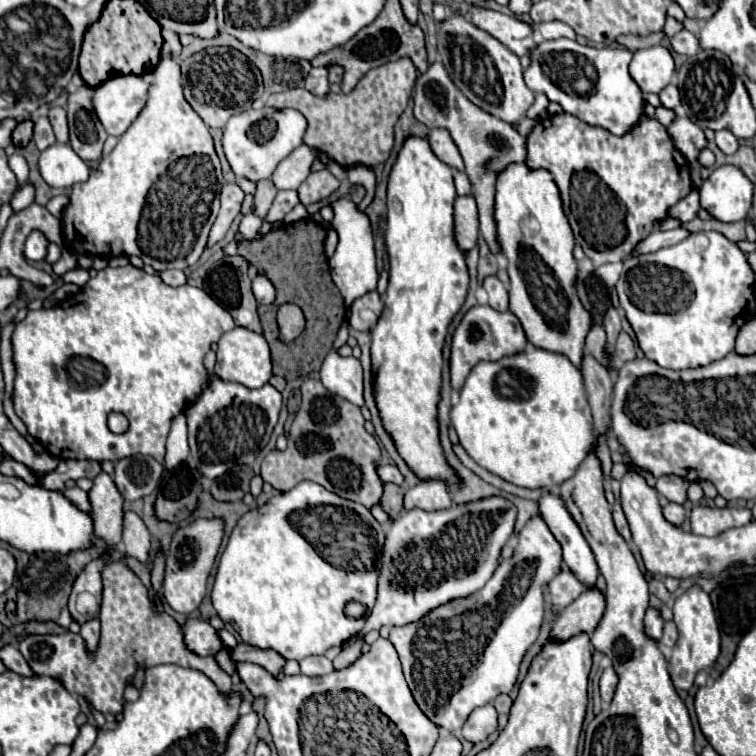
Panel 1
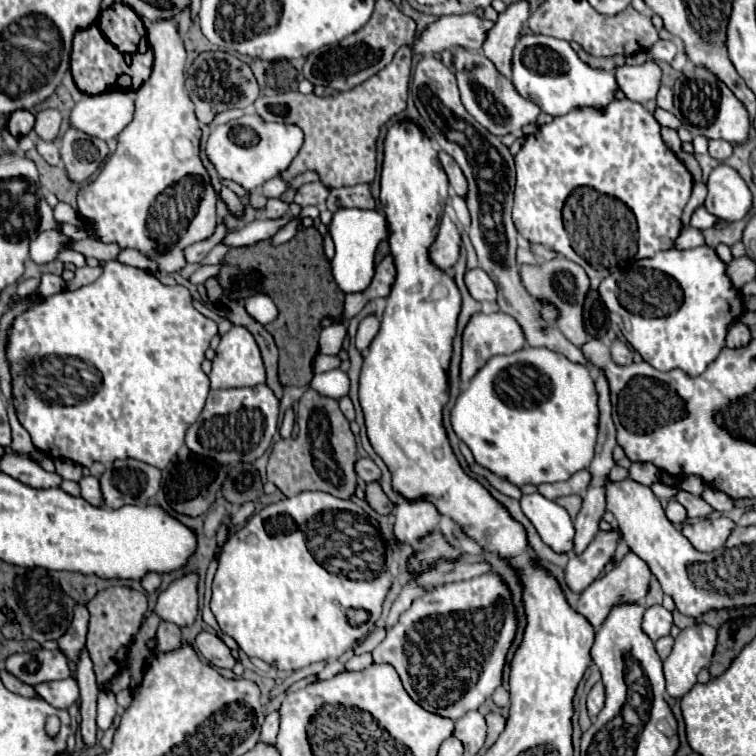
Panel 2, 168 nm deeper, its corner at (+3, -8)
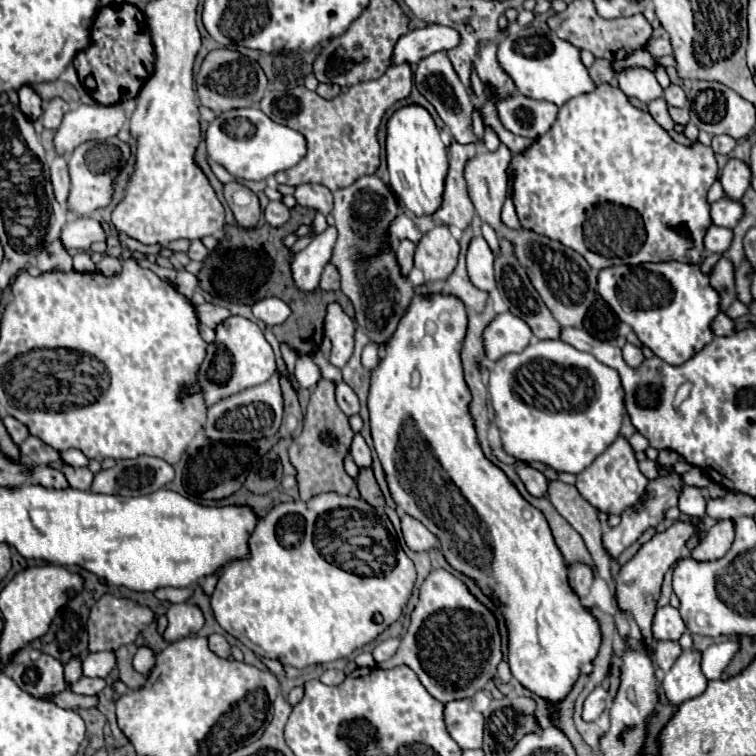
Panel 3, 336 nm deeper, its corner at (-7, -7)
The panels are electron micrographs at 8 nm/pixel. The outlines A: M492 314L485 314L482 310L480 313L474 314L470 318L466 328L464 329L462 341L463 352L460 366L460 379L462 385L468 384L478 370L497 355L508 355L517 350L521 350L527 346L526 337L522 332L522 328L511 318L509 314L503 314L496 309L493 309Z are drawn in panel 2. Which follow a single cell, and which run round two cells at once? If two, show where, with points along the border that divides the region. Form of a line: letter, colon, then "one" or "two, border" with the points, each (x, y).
A: one

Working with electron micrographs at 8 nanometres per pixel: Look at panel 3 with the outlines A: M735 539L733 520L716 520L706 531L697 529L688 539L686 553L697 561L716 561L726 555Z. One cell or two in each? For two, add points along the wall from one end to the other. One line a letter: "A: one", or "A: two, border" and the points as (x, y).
A: one

